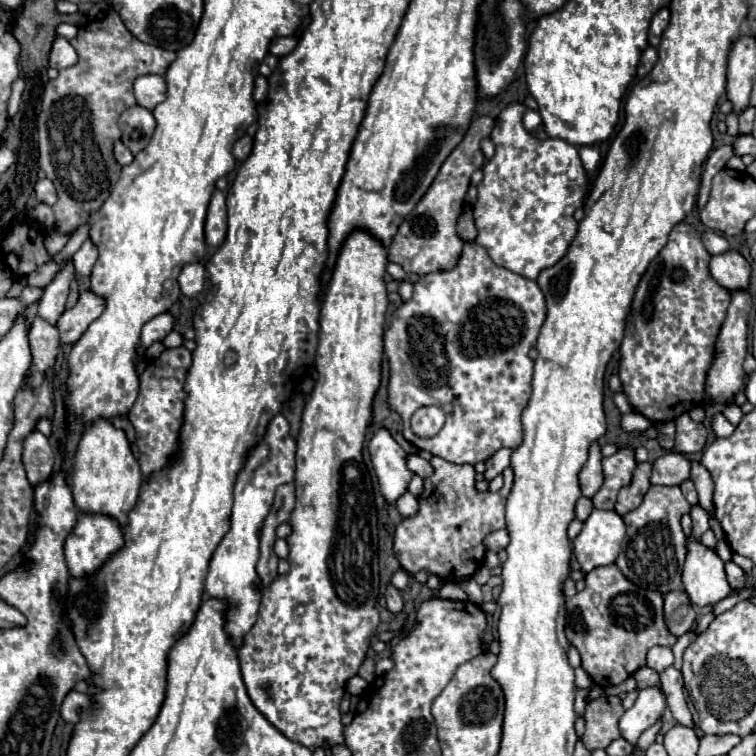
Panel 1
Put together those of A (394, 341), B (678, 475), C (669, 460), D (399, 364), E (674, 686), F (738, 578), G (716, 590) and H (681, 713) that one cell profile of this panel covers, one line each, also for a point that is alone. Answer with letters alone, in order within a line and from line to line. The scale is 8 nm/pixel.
A D
B C
E H
F
G

